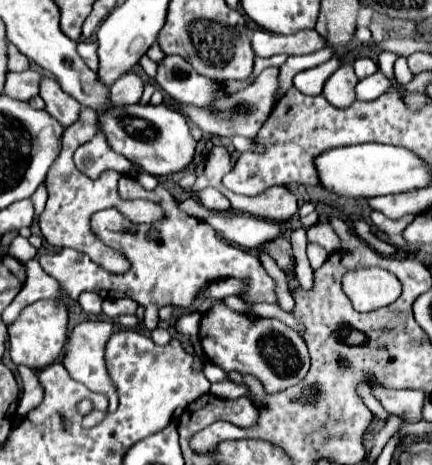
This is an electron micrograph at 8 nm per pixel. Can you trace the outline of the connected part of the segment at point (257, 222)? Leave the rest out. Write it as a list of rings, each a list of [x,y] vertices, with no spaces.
[[[234,216],[234,218],[208,218],[206,220],[216,232],[222,234],[222,238],[226,238],[230,244],[254,250],[258,248],[258,244],[274,240],[280,234],[280,226],[260,220],[260,218],[252,218],[252,216]]]

